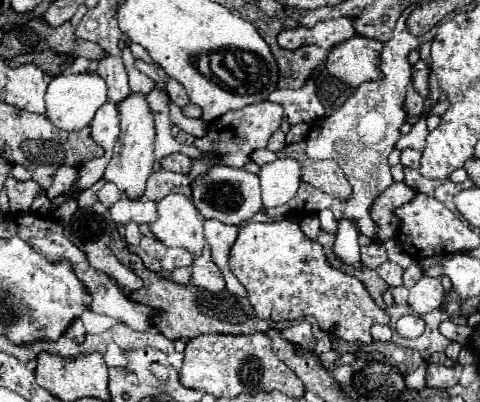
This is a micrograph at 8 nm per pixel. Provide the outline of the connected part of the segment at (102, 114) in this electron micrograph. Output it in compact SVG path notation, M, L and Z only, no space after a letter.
M105 102L95 112L95 118L91 122L91 136L105 150L105 156L101 160L93 162L93 164L101 164L103 160L107 160L111 156L115 140L119 136L119 114L117 114L117 108L113 102Z

